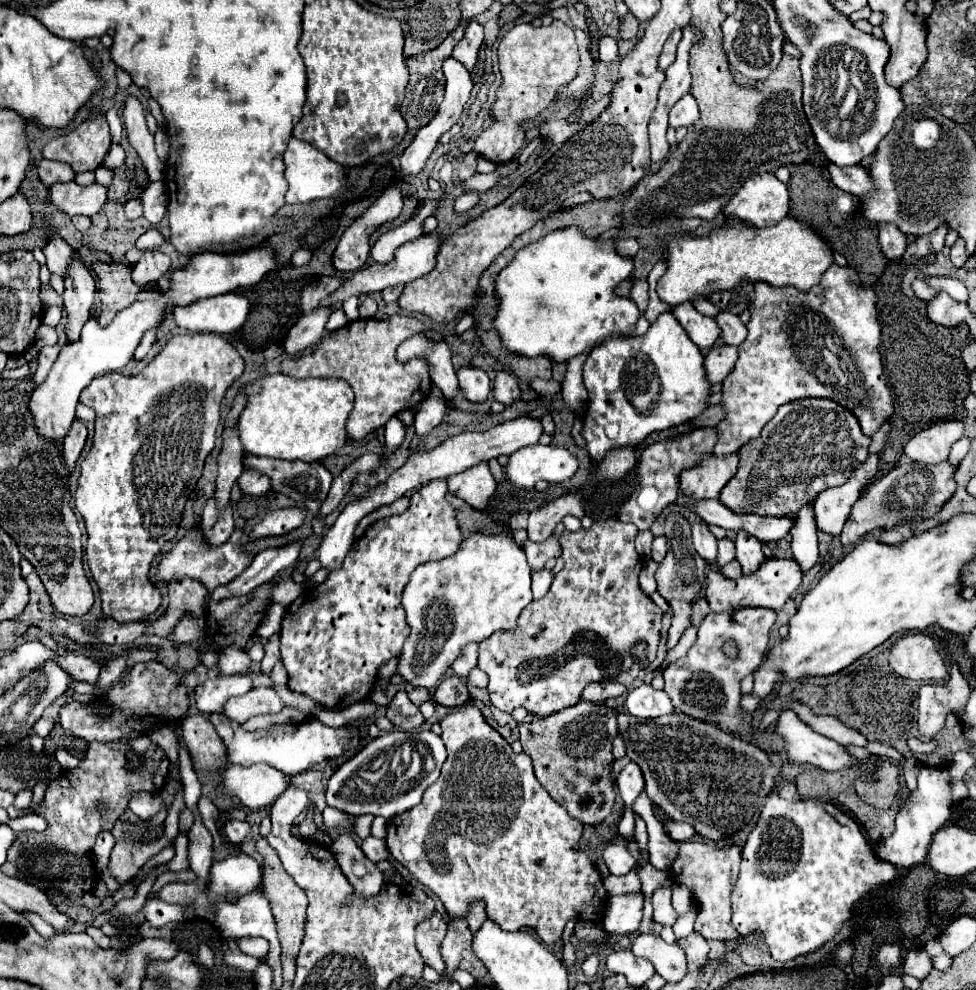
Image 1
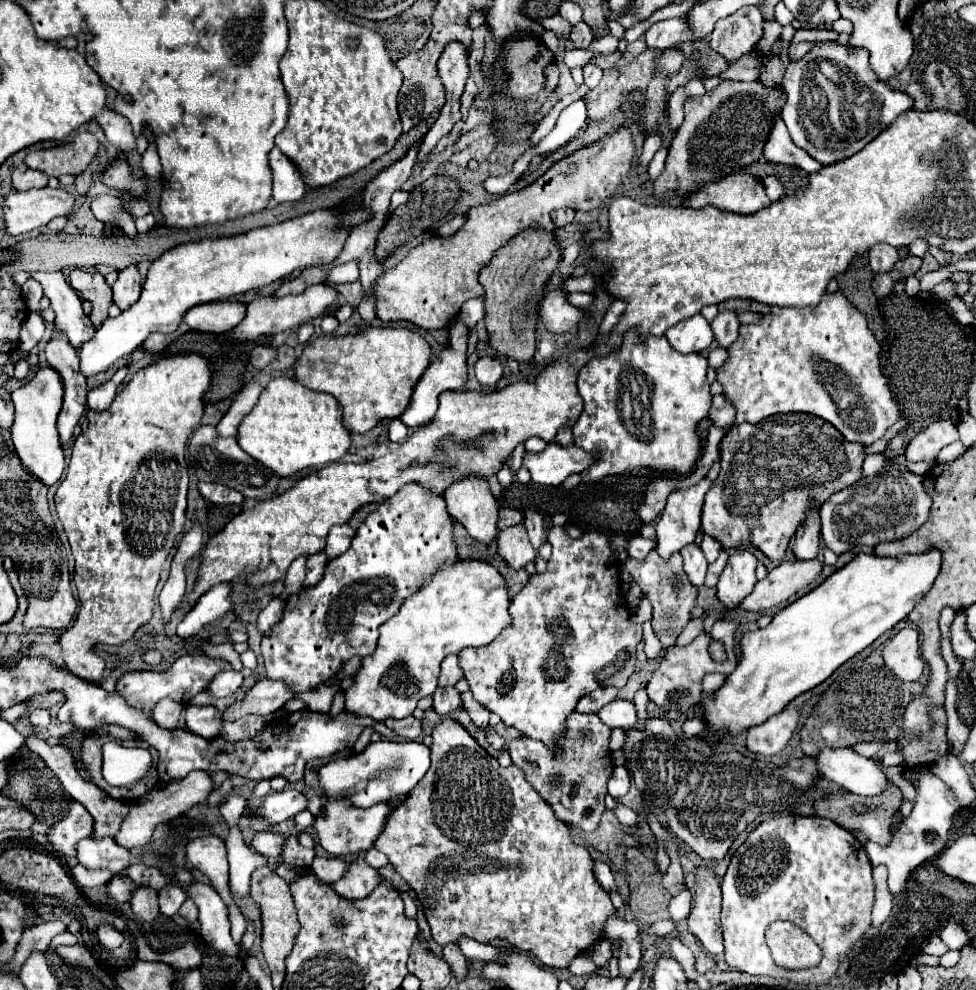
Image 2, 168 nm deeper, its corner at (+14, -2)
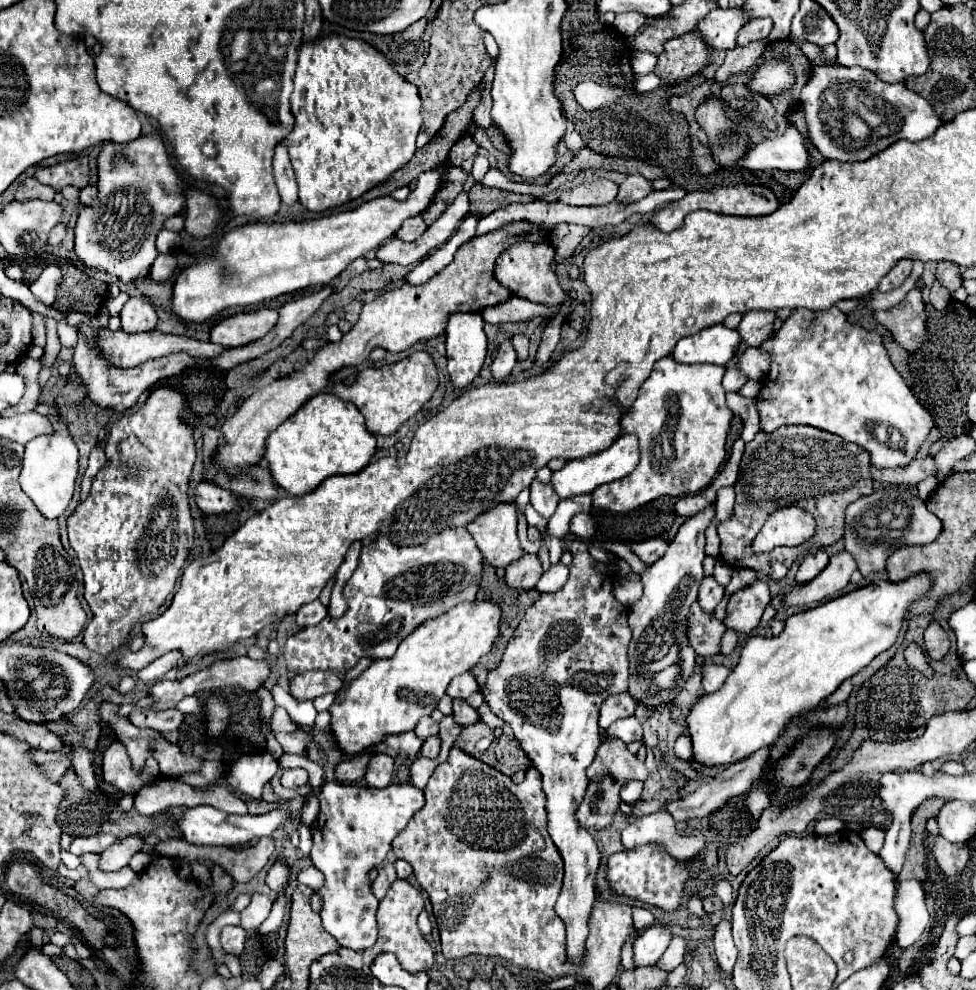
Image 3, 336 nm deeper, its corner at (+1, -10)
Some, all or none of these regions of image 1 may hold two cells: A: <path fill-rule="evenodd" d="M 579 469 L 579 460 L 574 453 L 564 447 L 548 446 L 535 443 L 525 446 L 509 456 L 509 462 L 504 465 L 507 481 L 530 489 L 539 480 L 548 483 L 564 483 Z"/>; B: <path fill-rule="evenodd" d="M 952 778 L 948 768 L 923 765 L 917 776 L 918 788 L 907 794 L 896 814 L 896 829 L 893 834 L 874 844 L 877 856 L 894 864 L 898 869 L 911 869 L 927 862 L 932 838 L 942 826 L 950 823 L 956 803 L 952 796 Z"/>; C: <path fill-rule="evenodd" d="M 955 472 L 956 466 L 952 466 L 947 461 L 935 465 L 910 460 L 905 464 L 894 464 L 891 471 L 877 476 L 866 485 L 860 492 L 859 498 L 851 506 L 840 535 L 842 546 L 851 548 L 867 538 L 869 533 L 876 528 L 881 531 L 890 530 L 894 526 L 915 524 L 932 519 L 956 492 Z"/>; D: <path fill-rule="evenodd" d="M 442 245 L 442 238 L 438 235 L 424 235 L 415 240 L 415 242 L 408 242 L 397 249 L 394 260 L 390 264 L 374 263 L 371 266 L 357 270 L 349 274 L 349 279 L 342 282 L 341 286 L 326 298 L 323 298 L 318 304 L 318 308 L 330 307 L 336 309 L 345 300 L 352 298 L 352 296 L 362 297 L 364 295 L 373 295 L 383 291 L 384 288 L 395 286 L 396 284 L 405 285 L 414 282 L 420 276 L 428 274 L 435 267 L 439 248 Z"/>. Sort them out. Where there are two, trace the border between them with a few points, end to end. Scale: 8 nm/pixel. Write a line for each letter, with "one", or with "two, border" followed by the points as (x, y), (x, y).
A: one
B: one
C: one
D: one

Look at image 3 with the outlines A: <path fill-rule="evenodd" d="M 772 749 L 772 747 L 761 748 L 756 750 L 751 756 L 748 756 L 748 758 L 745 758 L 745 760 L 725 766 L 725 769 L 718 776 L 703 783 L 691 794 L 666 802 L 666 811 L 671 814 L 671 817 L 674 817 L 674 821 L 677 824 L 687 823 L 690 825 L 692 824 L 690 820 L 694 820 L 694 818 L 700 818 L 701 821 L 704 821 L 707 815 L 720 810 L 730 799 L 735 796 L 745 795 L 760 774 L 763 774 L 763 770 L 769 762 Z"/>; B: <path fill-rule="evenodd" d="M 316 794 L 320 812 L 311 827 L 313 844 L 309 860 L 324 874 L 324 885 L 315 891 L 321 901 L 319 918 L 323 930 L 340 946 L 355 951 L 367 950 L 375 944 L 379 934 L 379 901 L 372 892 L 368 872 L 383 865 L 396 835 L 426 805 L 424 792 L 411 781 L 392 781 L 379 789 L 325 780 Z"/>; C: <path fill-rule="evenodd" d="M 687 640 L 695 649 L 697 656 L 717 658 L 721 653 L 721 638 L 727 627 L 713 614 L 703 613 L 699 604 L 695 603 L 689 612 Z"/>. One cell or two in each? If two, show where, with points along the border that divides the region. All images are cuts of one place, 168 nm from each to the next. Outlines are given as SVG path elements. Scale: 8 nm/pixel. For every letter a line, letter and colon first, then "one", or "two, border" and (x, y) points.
A: one
B: one
C: one

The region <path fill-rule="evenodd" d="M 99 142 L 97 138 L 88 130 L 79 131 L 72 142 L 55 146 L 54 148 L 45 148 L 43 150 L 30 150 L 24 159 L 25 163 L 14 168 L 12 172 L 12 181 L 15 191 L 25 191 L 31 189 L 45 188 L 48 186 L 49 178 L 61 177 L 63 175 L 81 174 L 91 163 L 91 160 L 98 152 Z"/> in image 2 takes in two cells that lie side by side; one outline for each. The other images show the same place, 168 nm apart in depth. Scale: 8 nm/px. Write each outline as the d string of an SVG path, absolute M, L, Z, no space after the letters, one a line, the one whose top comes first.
M79 131L72 142L54 148L28 151L24 161L27 166L45 172L49 177L67 174L77 176L88 168L99 145L91 132Z
M26 163L17 166L12 172L15 191L45 188L45 186L48 186L49 178L45 172L34 170L34 168L27 166Z

